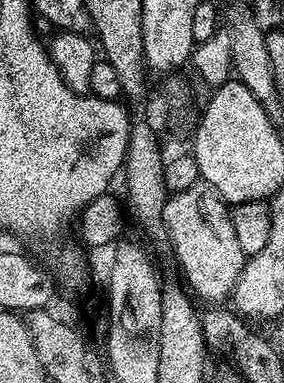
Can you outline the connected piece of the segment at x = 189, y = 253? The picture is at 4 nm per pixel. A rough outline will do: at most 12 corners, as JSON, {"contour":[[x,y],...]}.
{"contour":[[209,184],[169,195],[170,252],[204,302],[227,301],[246,263]]}

